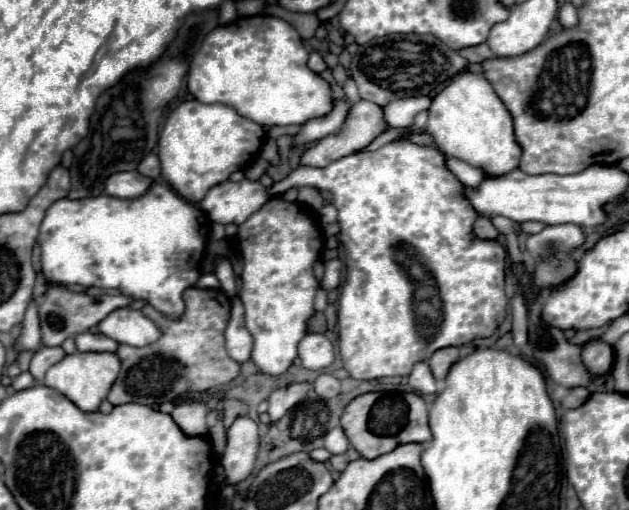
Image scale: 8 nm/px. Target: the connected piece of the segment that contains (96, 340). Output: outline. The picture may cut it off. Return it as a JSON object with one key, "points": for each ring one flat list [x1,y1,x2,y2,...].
{"points":[[81,332,75,336,75,346,79,352,115,352,119,344,97,332]]}

